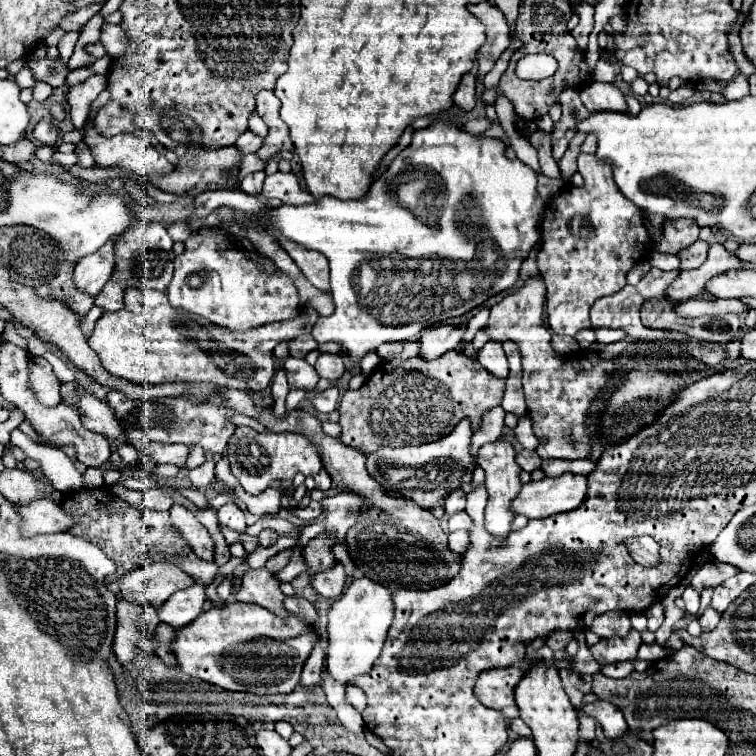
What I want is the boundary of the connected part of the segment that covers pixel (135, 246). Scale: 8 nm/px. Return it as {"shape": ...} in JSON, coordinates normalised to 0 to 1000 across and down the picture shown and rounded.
{"shape":[[[183,291],[177,299],[177,307],[167,307],[167,312],[156,315],[151,323],[153,333],[153,352],[148,368],[140,373],[140,378],[132,384],[132,389],[124,394],[124,402],[138,410],[159,410],[164,405],[164,384],[167,381],[204,381],[217,384],[220,376],[228,370],[230,357],[230,333],[228,333],[228,315],[220,307],[220,299],[214,294],[201,291]]]}

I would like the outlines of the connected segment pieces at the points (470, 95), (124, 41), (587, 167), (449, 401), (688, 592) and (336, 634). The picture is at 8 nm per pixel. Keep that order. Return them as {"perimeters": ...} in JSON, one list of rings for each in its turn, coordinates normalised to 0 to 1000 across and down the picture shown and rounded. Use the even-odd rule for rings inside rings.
{"perimeters":[[[[619,95],[611,101],[603,122],[601,122],[601,135],[614,143],[614,146],[624,146],[627,135],[630,135],[630,122],[627,122],[627,98]]],[[[143,29],[135,34],[132,56],[148,77],[164,74],[169,69],[169,61],[172,61],[172,53],[169,53],[167,42],[156,32],[143,32]]],[[[767,201],[765,228],[770,228],[775,243],[770,249],[749,246],[730,267],[725,267],[717,291],[717,328],[712,333],[712,357],[725,381],[725,429],[741,444],[759,444],[765,437],[780,434],[778,413],[786,397],[825,381],[831,357],[849,347],[862,331],[862,317],[852,299],[849,278],[839,267],[828,265],[823,254],[817,254],[817,246],[807,228],[807,217],[796,217],[794,212],[788,212],[788,206]]],[[[595,463],[577,476],[550,471],[542,476],[505,479],[476,516],[455,519],[447,540],[452,566],[447,582],[463,593],[489,601],[508,590],[526,593],[561,587],[571,579],[577,582],[577,577],[595,574],[611,553],[622,553],[627,566],[632,566],[638,545],[664,532],[667,508],[667,500],[653,497],[638,487],[632,476],[603,463]],[[540,521],[542,526],[532,526]]],[[[910,775],[910,778],[905,780],[902,791],[905,791],[905,796],[907,796],[907,810],[921,812],[921,810],[923,810],[923,802],[926,802],[926,786],[918,783],[915,775]]],[[[489,765],[468,767],[434,810],[434,865],[431,889],[444,899],[463,905],[468,897],[492,886],[505,862],[513,831],[519,825],[519,788],[505,772]]]]}

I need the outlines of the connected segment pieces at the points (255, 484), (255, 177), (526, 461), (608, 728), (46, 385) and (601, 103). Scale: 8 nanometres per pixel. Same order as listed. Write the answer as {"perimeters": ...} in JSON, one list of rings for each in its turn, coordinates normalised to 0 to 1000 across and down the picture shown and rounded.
{"perimeters":[[[[315,563],[315,571],[304,579],[304,587],[299,593],[299,603],[307,616],[307,627],[317,635],[317,643],[328,653],[344,653],[349,646],[354,646],[357,635],[368,632],[376,638],[384,638],[394,624],[402,630],[413,630],[418,635],[418,646],[423,648],[437,648],[439,635],[426,619],[423,603],[418,601],[415,590],[402,579],[389,571],[352,571],[344,574],[333,566]]],[[[349,228],[328,230],[328,233],[317,241],[317,251],[320,251],[320,254],[328,254],[328,257],[339,257],[339,254],[344,254],[344,251],[347,251],[349,235],[352,235],[352,230],[349,230]]],[[[690,595],[685,598],[685,614],[696,622],[696,624],[704,624],[709,619],[714,619],[714,603],[706,601],[706,598],[698,598],[698,595]]],[[[783,929],[783,931],[772,931],[770,937],[778,947],[783,947],[799,966],[799,971],[804,976],[820,976],[831,960],[825,955],[825,947],[820,942],[820,937],[815,937],[807,929]]],[[[53,471],[40,474],[40,508],[42,508],[50,529],[56,529],[56,534],[71,537],[82,529],[77,500],[71,497],[63,476],[58,476]]],[[[780,106],[775,114],[767,116],[767,122],[772,124],[770,135],[780,148],[791,148],[791,146],[820,146],[823,148],[823,146],[831,146],[825,127],[815,111]]]]}

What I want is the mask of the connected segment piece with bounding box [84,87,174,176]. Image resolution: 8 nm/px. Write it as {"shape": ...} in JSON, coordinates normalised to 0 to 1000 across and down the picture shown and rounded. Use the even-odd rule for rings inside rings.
{"shape":[[[146,116],[138,118],[130,128],[122,135],[119,142],[119,156],[114,160],[111,167],[111,188],[119,193],[122,198],[122,206],[127,212],[130,220],[156,220],[156,222],[167,222],[167,225],[175,225],[185,233],[220,233],[225,228],[230,228],[230,220],[214,206],[209,204],[209,198],[190,183],[180,180],[180,177],[153,177],[148,183],[140,183],[140,180],[132,180],[124,175],[124,169],[119,167],[119,159],[122,153],[126,153],[130,146],[138,140],[146,132]]]}

